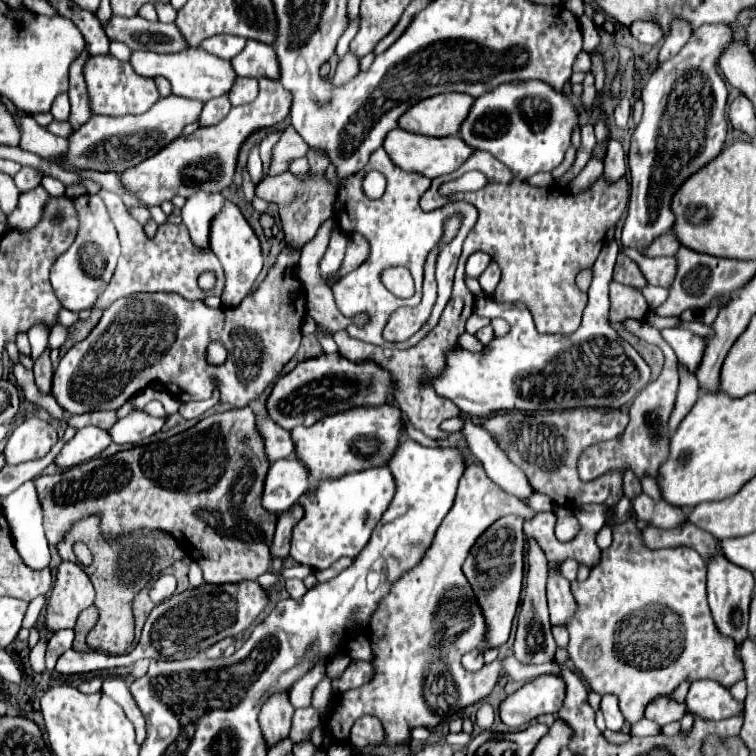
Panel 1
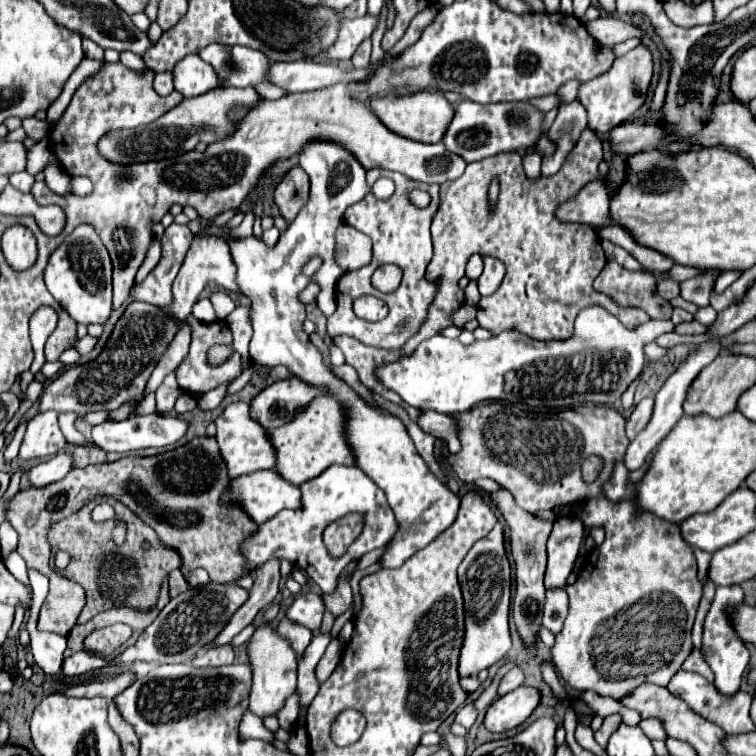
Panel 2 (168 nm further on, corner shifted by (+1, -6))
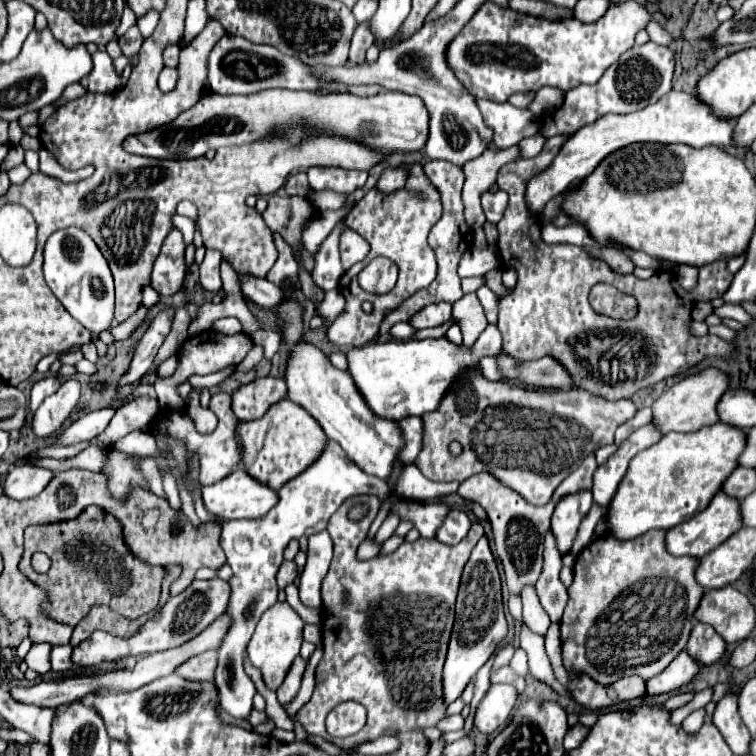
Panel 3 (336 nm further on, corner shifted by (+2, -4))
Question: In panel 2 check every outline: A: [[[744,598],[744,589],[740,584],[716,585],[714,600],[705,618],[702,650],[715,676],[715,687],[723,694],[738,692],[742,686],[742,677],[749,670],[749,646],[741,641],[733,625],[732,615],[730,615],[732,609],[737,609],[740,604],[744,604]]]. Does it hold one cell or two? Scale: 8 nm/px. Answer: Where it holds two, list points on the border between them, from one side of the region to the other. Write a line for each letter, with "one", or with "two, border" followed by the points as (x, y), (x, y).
A: one

